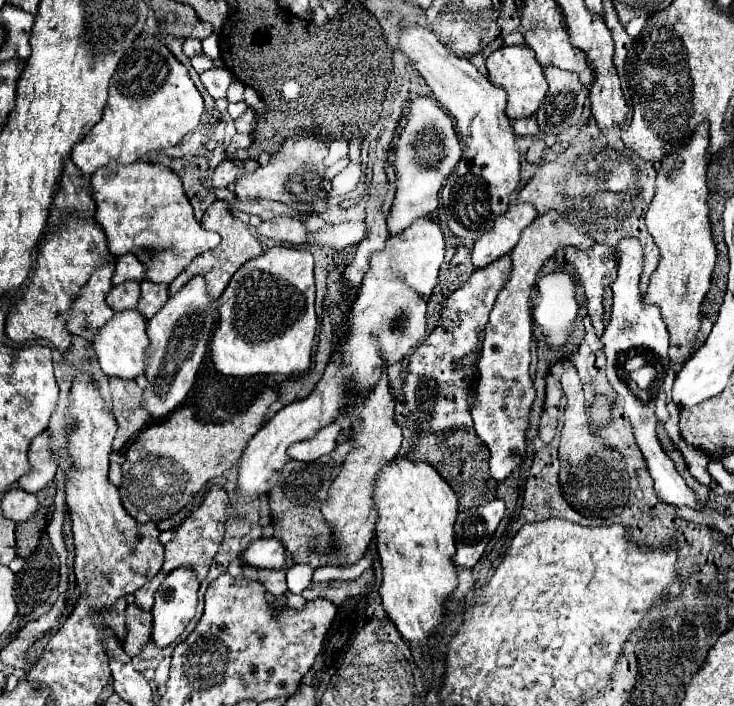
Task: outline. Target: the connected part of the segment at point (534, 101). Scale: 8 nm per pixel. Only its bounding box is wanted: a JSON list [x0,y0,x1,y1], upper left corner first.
[486,45,548,119]

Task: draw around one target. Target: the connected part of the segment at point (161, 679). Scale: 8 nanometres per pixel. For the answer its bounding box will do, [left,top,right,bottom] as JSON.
[156,657,170,687]

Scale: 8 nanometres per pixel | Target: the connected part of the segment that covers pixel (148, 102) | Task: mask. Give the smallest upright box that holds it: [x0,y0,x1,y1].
[72,37,202,175]

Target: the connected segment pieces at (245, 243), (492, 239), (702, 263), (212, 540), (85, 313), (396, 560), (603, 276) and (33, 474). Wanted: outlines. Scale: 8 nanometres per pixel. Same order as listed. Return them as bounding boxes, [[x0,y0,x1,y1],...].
[[168,199,262,299],[471,203,538,269],[646,123,716,371],[134,485,230,611],[68,263,114,343],[374,459,458,645],[566,243,616,337],[18,431,58,493]]

